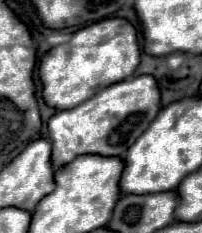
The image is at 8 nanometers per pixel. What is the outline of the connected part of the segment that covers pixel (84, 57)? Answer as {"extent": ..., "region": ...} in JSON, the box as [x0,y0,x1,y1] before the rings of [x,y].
{"extent":[39,18,139,110],"region":[[[105,18],[79,28],[67,44],[53,46],[39,64],[43,98],[49,106],[63,110],[89,100],[99,90],[133,76],[139,66],[139,40],[135,26],[125,18]]]}

